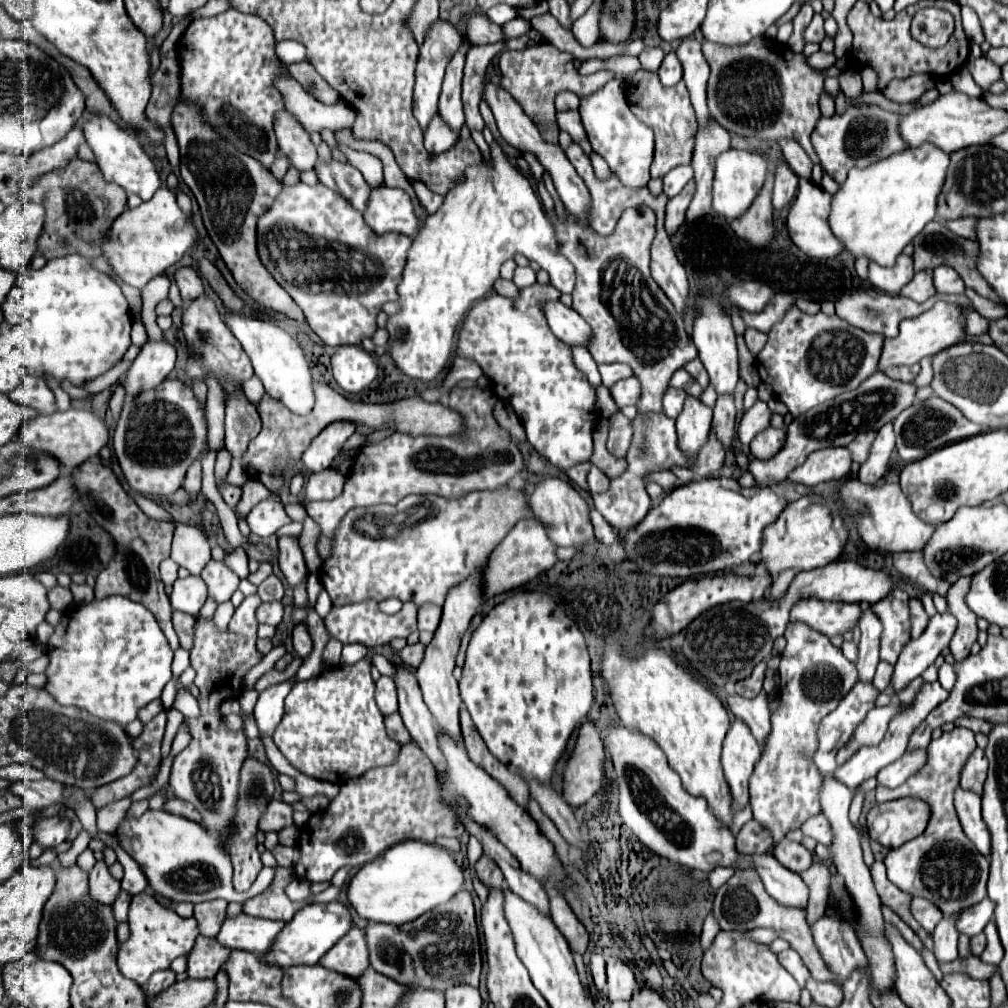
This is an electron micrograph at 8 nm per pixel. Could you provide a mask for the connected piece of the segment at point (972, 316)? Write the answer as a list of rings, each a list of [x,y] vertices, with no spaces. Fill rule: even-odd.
[[[969,311],[967,315],[967,333],[969,335],[983,335],[989,329],[989,321],[981,317],[977,311]]]

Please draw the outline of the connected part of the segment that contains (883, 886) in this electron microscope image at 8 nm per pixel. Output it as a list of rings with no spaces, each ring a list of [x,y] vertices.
[[[875,861],[875,863],[873,863],[871,875],[873,875],[873,883],[875,883],[875,889],[877,889],[879,897],[881,897],[881,901],[883,901],[887,907],[891,907],[891,909],[893,909],[893,911],[895,911],[895,913],[897,913],[897,915],[899,915],[899,917],[919,935],[919,939],[923,941],[923,945],[931,951],[931,949],[933,949],[931,935],[929,935],[925,929],[921,929],[921,925],[913,919],[913,915],[911,915],[911,911],[909,911],[911,895],[903,893],[899,887],[895,887],[895,885],[887,879],[883,861]]]

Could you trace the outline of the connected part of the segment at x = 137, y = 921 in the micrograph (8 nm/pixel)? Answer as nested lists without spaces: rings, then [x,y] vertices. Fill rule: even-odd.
[[[147,893],[133,895],[129,907],[129,929],[131,929],[131,937],[119,949],[119,971],[125,977],[139,983],[141,987],[145,987],[145,981],[155,971],[169,969],[173,959],[187,955],[193,949],[193,943],[199,935],[197,921],[193,917],[191,919],[179,917],[173,909],[163,907],[153,895]]]

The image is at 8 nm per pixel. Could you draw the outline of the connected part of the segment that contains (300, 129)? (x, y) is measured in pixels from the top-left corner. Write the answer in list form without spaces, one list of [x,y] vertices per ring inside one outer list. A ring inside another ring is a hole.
[[[287,109],[277,111],[275,115],[275,135],[277,135],[279,149],[291,159],[291,163],[299,171],[313,169],[313,163],[317,159],[315,145],[311,143],[305,127]]]

